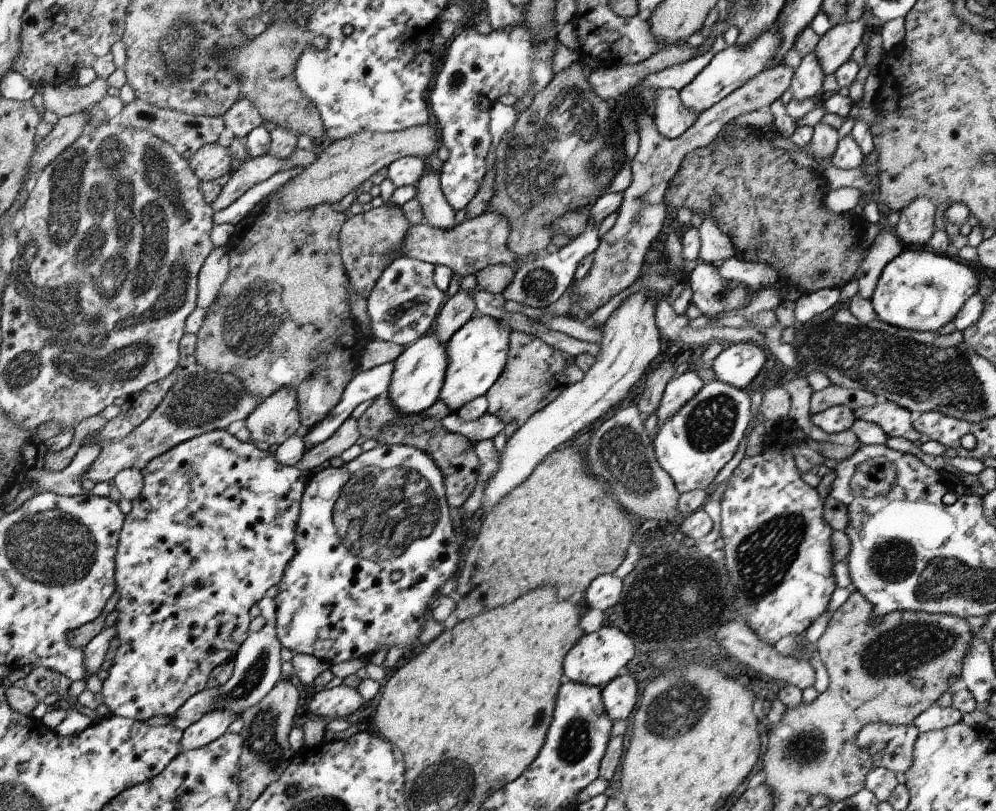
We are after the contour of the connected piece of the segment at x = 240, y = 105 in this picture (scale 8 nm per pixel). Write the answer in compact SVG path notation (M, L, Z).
M239 98L223 117L225 128L228 128L233 136L240 140L244 140L251 130L265 124L262 112L248 99Z

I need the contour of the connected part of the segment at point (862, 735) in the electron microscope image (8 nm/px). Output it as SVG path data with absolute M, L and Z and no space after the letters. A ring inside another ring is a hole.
M870 723L857 734L855 743L871 756L874 767L905 774L912 766L913 748L919 734L913 723Z

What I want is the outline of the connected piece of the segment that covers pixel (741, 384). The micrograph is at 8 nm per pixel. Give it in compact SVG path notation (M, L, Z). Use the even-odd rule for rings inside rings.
M752 341L747 343L732 343L729 347L722 347L720 354L712 361L715 378L736 388L743 389L758 376L766 362L767 350L760 344Z

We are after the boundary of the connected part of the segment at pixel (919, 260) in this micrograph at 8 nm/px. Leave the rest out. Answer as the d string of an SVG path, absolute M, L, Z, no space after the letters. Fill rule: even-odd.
M904 248L884 267L870 302L876 311L878 322L908 330L936 331L943 324L953 321L964 302L977 293L979 278L980 275L976 275L971 266L956 262L948 255L935 253L928 248Z

